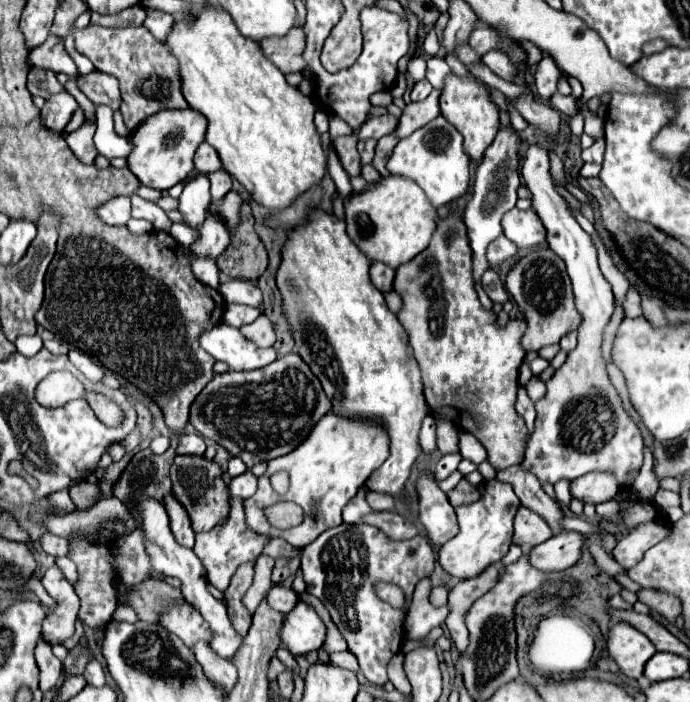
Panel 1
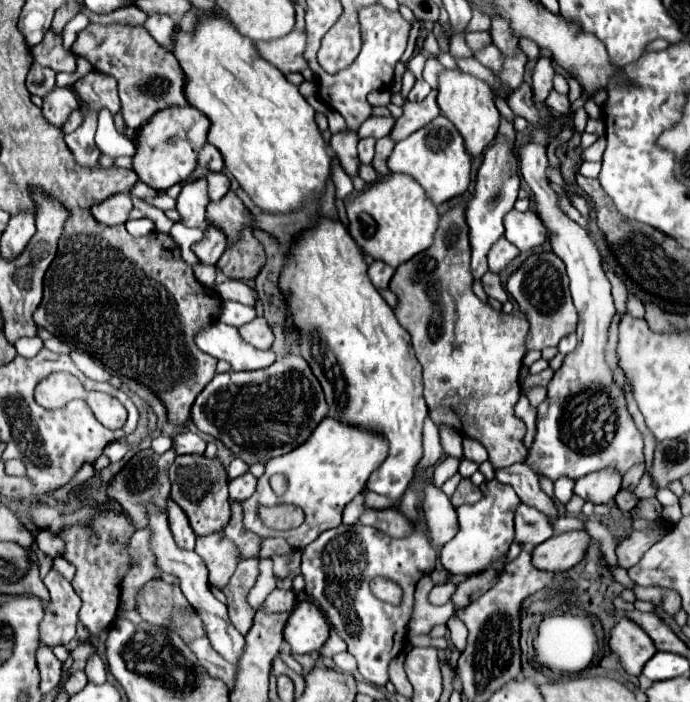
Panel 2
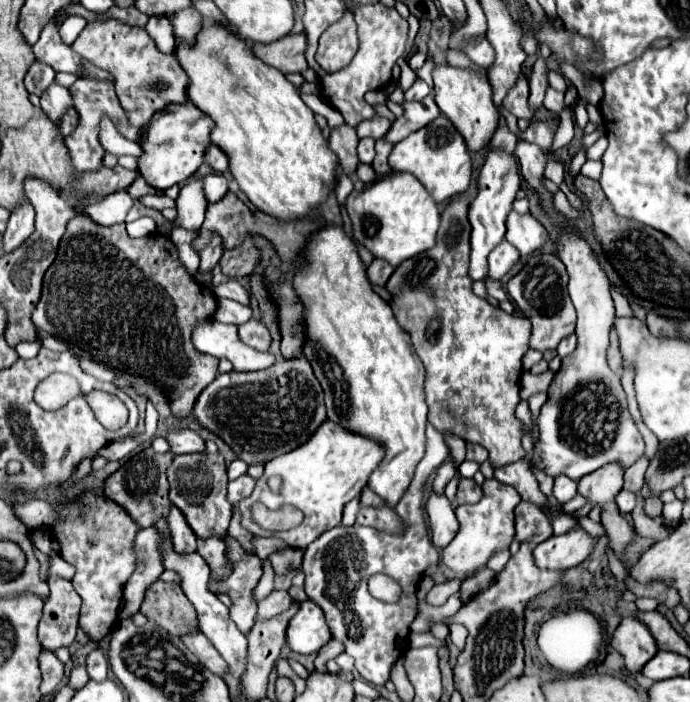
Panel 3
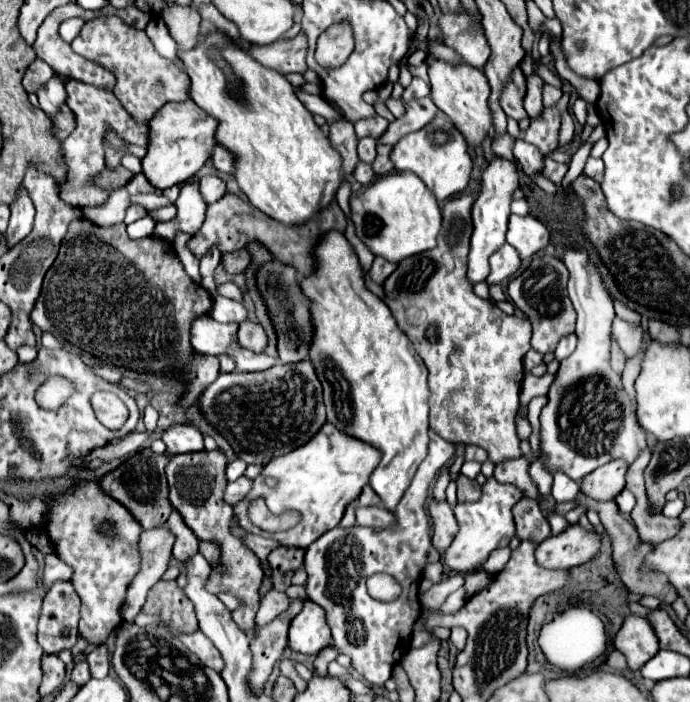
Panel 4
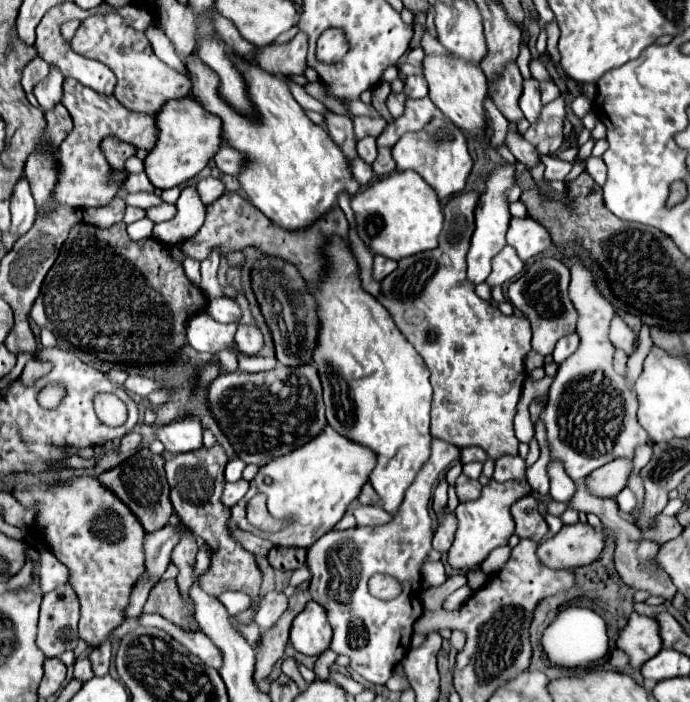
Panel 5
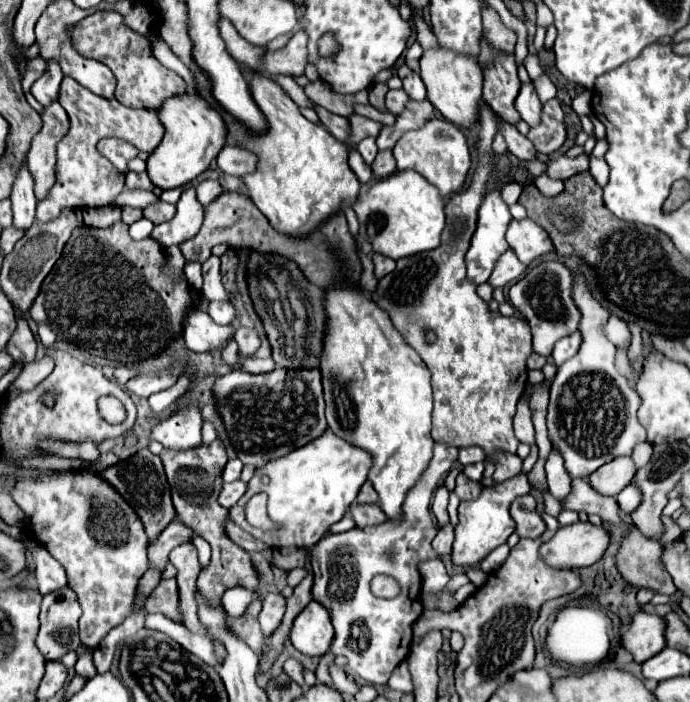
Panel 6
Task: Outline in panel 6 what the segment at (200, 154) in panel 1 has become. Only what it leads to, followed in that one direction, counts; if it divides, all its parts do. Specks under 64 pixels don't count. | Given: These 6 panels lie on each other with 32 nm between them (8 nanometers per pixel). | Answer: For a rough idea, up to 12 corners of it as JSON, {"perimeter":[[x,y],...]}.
{"perimeter":[[224,144],[216,164],[226,174],[244,176],[256,168],[256,156]]}

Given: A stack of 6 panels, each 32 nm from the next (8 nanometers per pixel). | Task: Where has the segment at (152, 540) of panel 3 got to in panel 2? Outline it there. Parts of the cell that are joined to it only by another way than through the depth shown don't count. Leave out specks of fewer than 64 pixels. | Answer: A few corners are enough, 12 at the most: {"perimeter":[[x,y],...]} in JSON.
{"perimeter":[[136,530],[128,542],[130,570],[120,604],[136,608],[140,586],[158,576],[150,532]]}

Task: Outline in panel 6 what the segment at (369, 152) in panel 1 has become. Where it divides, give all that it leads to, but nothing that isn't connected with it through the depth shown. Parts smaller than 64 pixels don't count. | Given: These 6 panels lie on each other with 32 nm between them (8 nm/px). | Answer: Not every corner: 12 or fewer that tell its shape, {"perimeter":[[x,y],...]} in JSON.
{"perimeter":[[364,138],[356,146],[366,164],[378,154],[376,138]]}

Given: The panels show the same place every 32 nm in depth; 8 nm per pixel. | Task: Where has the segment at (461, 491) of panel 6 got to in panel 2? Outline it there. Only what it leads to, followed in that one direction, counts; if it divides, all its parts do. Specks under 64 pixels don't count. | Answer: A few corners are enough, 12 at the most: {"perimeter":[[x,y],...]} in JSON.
{"perimeter":[[462,478],[456,492],[450,496],[458,508],[478,502],[480,488],[468,478]]}

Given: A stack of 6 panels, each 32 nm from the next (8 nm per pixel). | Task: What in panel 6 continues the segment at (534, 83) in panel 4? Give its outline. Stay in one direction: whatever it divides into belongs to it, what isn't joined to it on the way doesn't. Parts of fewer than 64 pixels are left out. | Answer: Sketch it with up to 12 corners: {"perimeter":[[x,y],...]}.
{"perimeter":[[532,82],[522,84],[516,108],[530,126],[540,124],[542,104]]}

